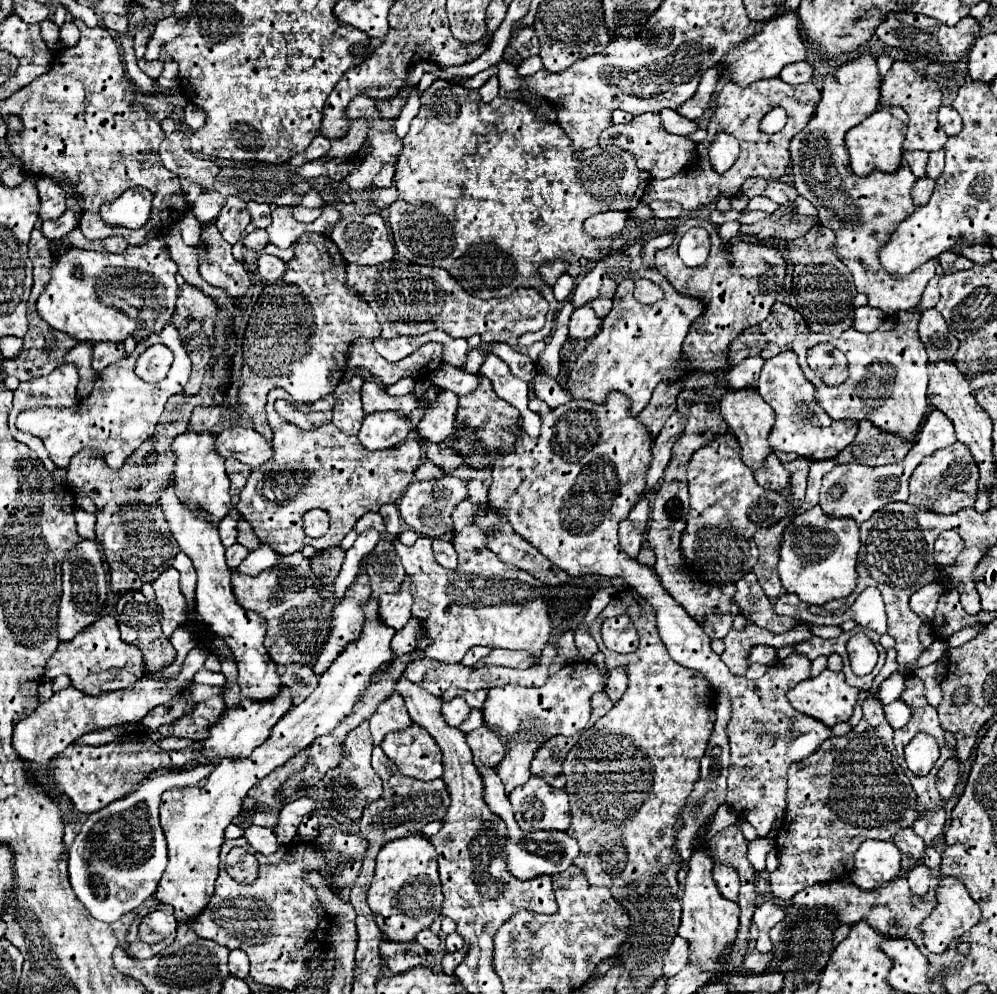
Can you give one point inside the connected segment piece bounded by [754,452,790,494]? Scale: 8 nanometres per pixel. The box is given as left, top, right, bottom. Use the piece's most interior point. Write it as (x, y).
(774, 476)

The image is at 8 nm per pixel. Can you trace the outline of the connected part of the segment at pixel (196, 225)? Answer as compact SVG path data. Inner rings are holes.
M186 212L184 218L180 218L180 222L176 222L185 244L198 246L200 244L200 222L196 220L196 216L192 216L192 212Z

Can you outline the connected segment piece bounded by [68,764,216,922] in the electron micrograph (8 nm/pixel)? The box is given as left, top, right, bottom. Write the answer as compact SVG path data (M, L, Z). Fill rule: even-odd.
M202 764L194 770L154 774L140 784L136 792L114 800L108 808L92 812L86 818L70 848L68 874L76 896L94 918L102 922L116 922L122 914L132 912L156 892L168 864L166 838L158 820L160 794L174 786L196 786L202 778L212 774L214 766L216 764Z

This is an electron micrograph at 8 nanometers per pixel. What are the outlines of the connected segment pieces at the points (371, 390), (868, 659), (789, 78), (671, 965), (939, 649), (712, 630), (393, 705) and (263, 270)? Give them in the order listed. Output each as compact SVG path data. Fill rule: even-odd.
M366 380L362 386L362 402L364 402L364 412L378 412L378 410L400 410L402 414L410 414L414 410L414 406L410 406L410 400L406 400L408 396L396 398L390 396L380 384L376 384L374 380Z
M854 634L847 643L847 653L852 664L852 672L856 676L869 674L878 660L876 646L866 634Z
M802 60L802 62L792 62L788 66L782 68L780 72L780 78L788 84L804 84L804 82L810 82L812 80L812 66Z
M676 936L668 954L664 956L664 976L670 978L678 974L688 964L688 940L682 936Z
M934 640L934 644L922 652L922 656L918 660L918 666L926 666L926 664L932 664L934 660L942 658L944 650L946 650L946 642L944 640Z
M672 454L672 460L668 468L664 470L660 488L654 492L656 500L652 504L652 514L650 514L650 524L648 524L648 546L656 554L656 564L654 570L664 584L664 588L672 594L672 598L692 616L696 618L704 632L710 638L724 638L728 630L732 628L734 616L740 612L738 606L732 602L732 594L736 592L734 584L702 584L700 580L692 578L690 574L690 564L684 560L684 554L680 552L680 538L686 528L686 516L690 512L688 504L688 486L686 486L686 464L688 464L688 454Z
M394 692L384 704L378 706L374 716L370 718L370 732L374 736L374 744L380 744L388 732L400 732L412 726L412 718L404 708L404 698Z
M262 254L262 256L258 258L258 272L260 272L260 276L266 280L266 284L272 284L272 282L280 280L280 276L284 274L284 268L286 268L286 262L282 262L282 260L276 258L276 256Z

